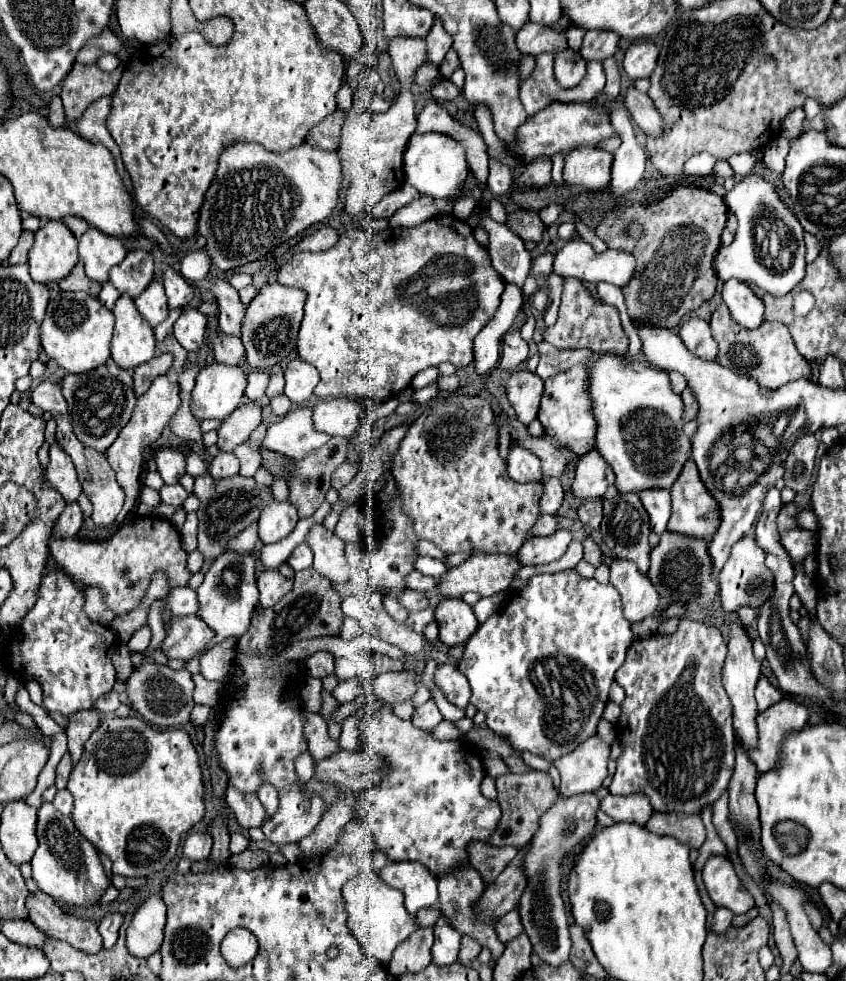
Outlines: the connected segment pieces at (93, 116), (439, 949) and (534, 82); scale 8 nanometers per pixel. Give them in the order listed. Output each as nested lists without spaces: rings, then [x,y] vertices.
[[[100,97],[100,99],[96,99],[96,101],[86,109],[86,113],[76,121],[76,131],[78,131],[84,139],[88,139],[88,141],[102,143],[102,145],[114,155],[118,173],[122,175],[124,185],[132,191],[130,177],[126,175],[126,169],[124,169],[122,159],[120,159],[120,149],[118,149],[116,141],[108,135],[108,129],[106,129],[106,119],[108,119],[108,115],[110,115],[110,105],[112,105],[112,97]]]
[[[440,917],[434,925],[434,945],[432,945],[432,963],[450,965],[458,961],[462,935],[450,927],[446,917]]]
[[[540,53],[536,57],[534,73],[520,83],[520,99],[528,117],[536,115],[554,101],[574,101],[574,99],[586,101],[588,99],[586,93],[590,91],[582,89],[582,83],[570,89],[558,85],[554,77],[554,59],[550,53]]]

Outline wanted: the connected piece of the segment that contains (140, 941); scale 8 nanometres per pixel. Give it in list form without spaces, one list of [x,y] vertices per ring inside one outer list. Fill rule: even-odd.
[[[150,895],[138,907],[126,931],[126,947],[134,957],[148,957],[162,945],[166,925],[166,905],[160,895]]]

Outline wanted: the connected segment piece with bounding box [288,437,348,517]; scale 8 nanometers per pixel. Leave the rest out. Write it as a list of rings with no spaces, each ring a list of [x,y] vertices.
[[[332,437],[322,449],[296,463],[296,471],[288,483],[290,503],[296,505],[300,517],[310,517],[324,501],[330,489],[330,477],[348,455],[348,439]]]

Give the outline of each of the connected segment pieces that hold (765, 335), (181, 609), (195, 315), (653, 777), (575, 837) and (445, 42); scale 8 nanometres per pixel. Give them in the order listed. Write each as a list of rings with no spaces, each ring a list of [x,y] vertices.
[[[720,303],[716,307],[716,311],[712,313],[710,327],[712,327],[712,335],[716,337],[718,347],[720,347],[716,361],[724,367],[730,367],[732,371],[738,371],[740,375],[754,377],[758,383],[762,383],[762,387],[778,389],[790,381],[812,377],[810,363],[798,353],[798,349],[788,333],[788,327],[784,323],[764,321],[758,329],[750,331],[750,329],[744,329],[742,325],[738,325],[732,319],[728,307],[724,303]]]
[[[172,587],[168,595],[168,609],[172,613],[188,613],[188,615],[198,615],[198,599],[196,591],[192,587]]]
[[[182,307],[182,313],[174,323],[172,335],[186,351],[198,351],[204,345],[206,317],[198,309]]]
[[[682,619],[672,635],[652,633],[634,639],[624,665],[616,671],[616,681],[626,689],[626,697],[616,723],[622,755],[616,759],[610,793],[644,793],[650,797],[654,811],[698,815],[702,807],[712,805],[728,789],[734,771],[736,735],[732,727],[732,707],[722,687],[722,665],[728,653],[726,643],[728,639],[722,629],[694,619]]]
[[[574,795],[574,797],[560,797],[556,803],[546,811],[540,819],[540,827],[536,835],[530,839],[530,849],[524,855],[524,875],[526,887],[520,897],[520,919],[522,927],[528,933],[534,953],[550,965],[562,965],[568,959],[572,941],[568,931],[568,915],[566,905],[560,893],[562,885],[562,867],[564,857],[582,843],[596,827],[596,811],[600,807],[598,797],[592,795]]]
[[[434,19],[434,25],[432,25],[432,29],[430,29],[430,33],[426,35],[424,41],[426,41],[426,57],[428,57],[428,61],[438,67],[442,63],[444,55],[448,53],[448,49],[452,47],[452,37],[444,31],[442,21]]]

